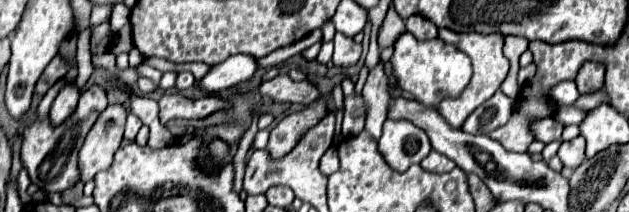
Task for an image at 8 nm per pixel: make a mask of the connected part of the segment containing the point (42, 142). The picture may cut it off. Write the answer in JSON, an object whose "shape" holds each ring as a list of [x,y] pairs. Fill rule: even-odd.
{"shape":[[[91,85],[81,93],[77,111],[59,127],[51,127],[49,119],[35,121],[23,133],[23,149],[21,159],[23,167],[27,167],[31,181],[49,193],[65,191],[79,181],[79,167],[77,167],[77,151],[83,145],[83,139],[91,125],[97,121],[99,113],[107,107],[107,91],[101,85]]]}

